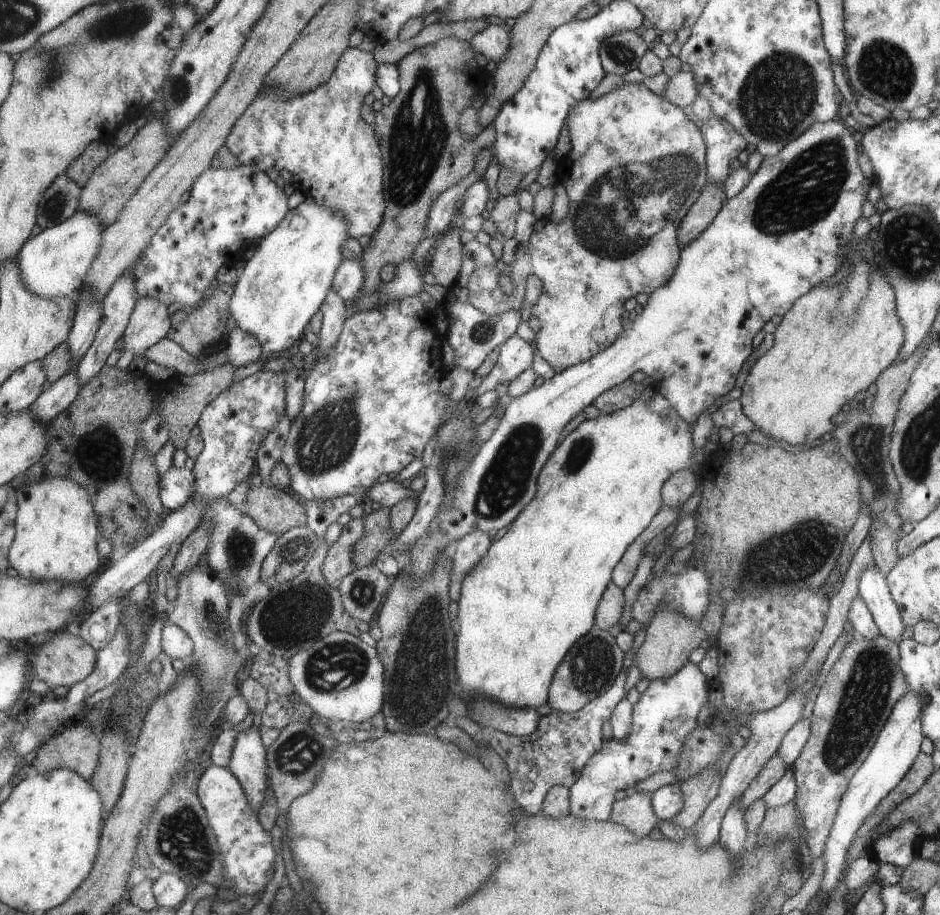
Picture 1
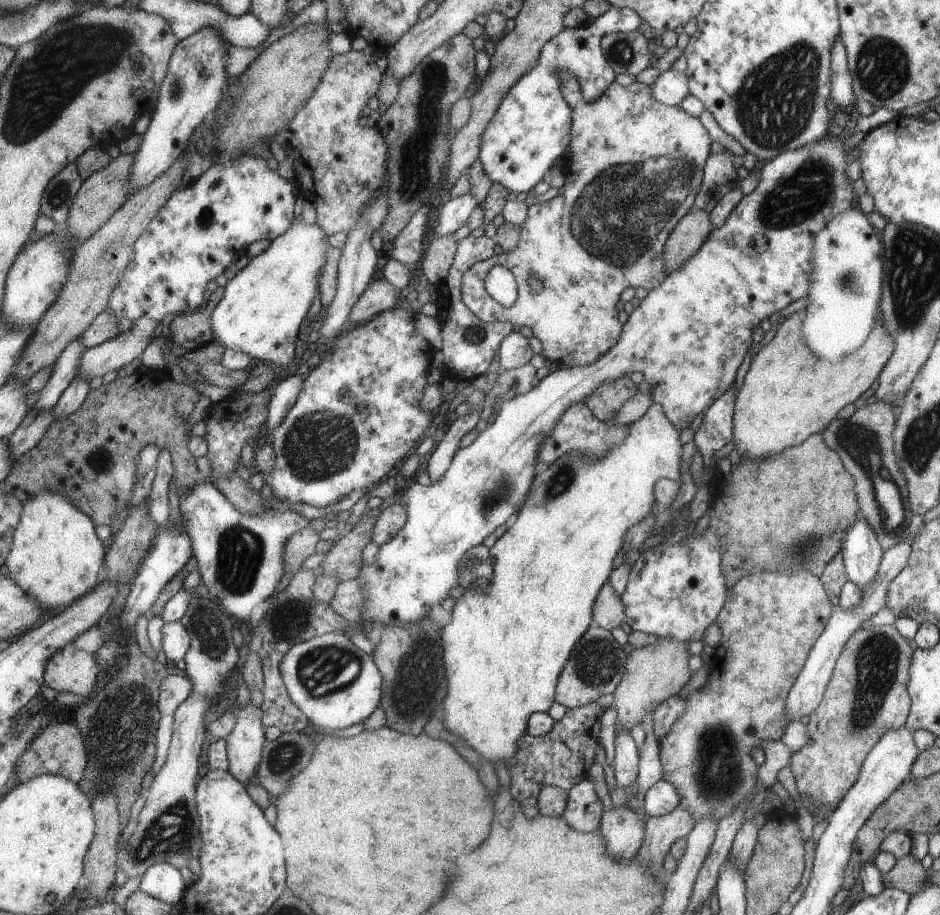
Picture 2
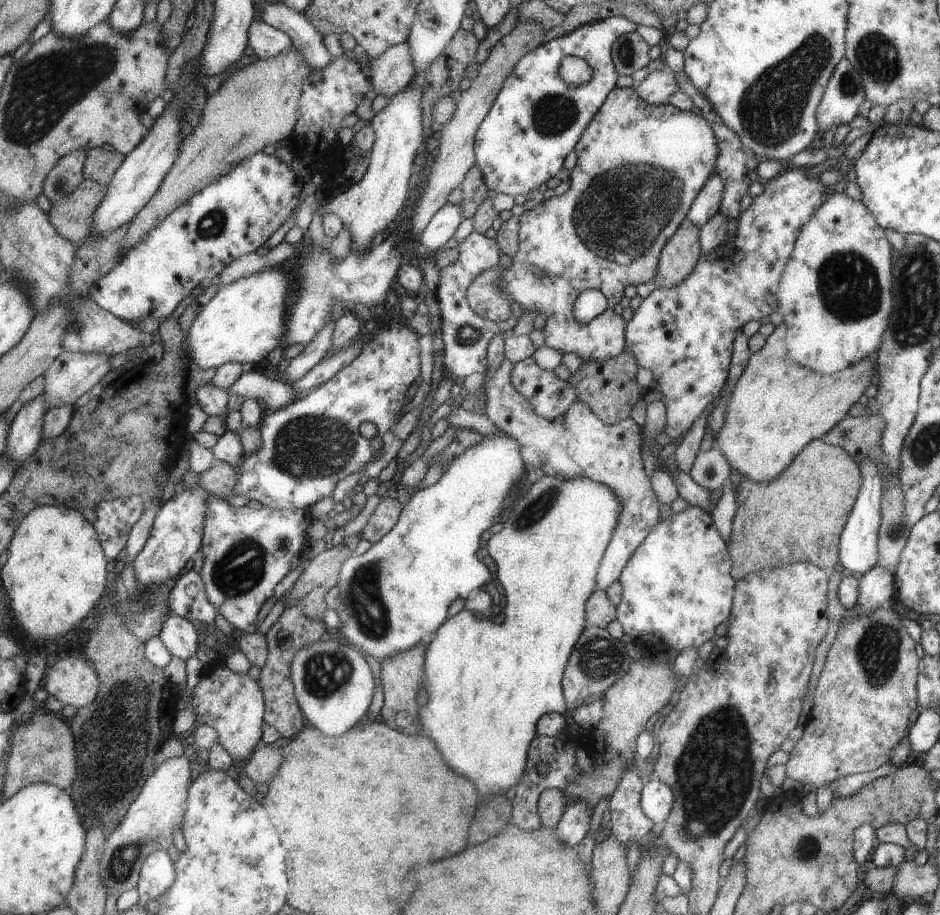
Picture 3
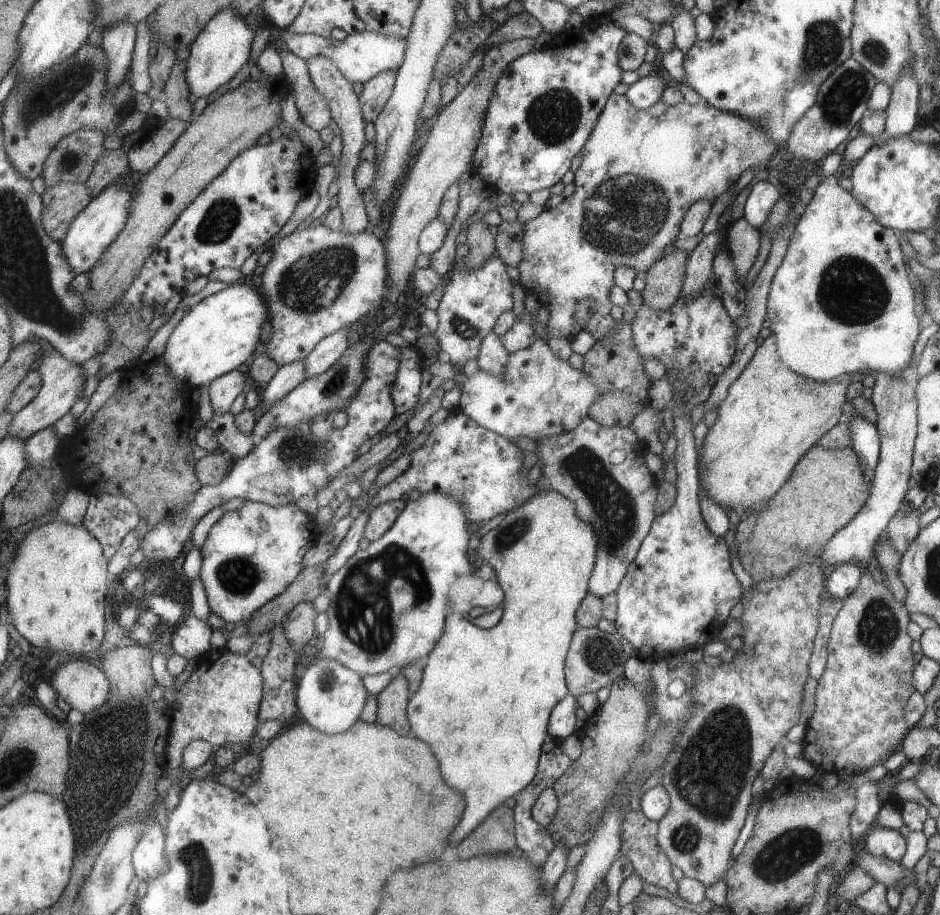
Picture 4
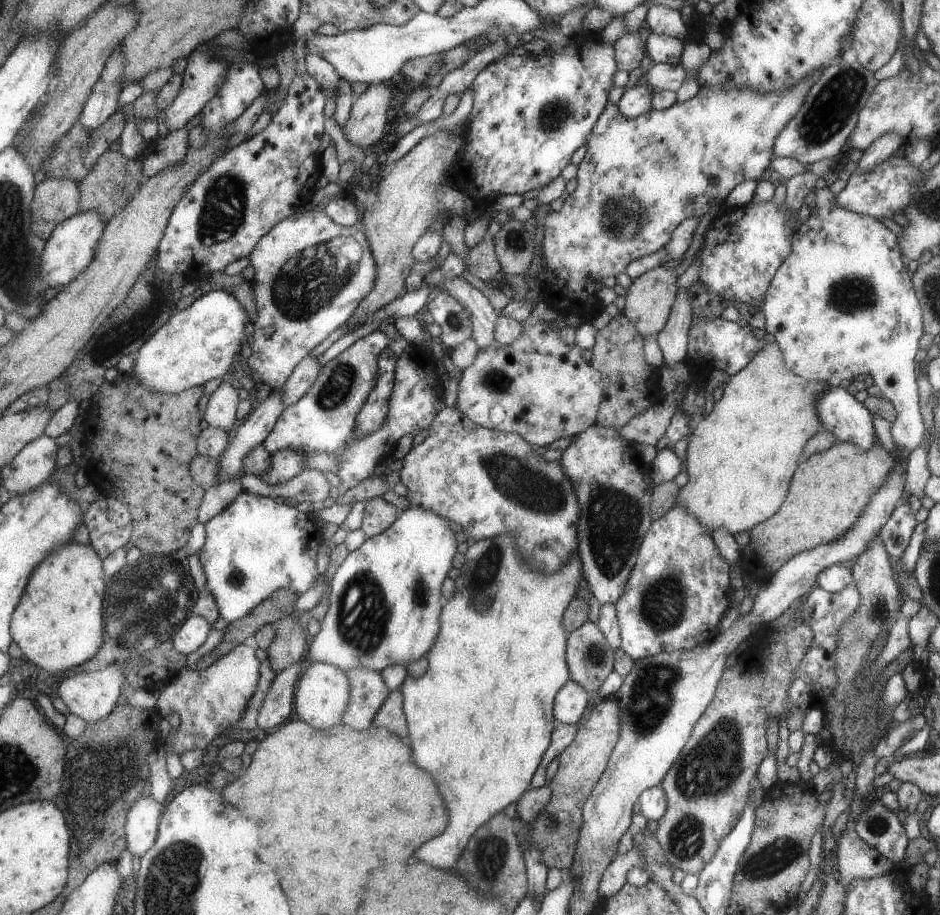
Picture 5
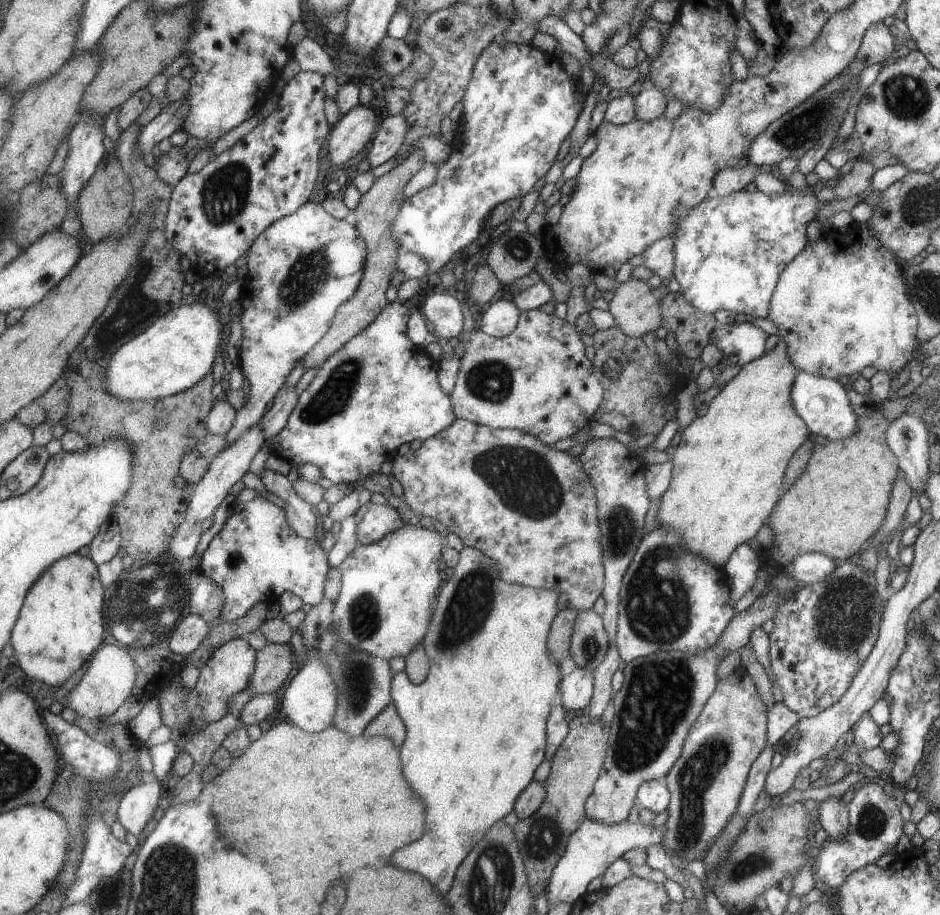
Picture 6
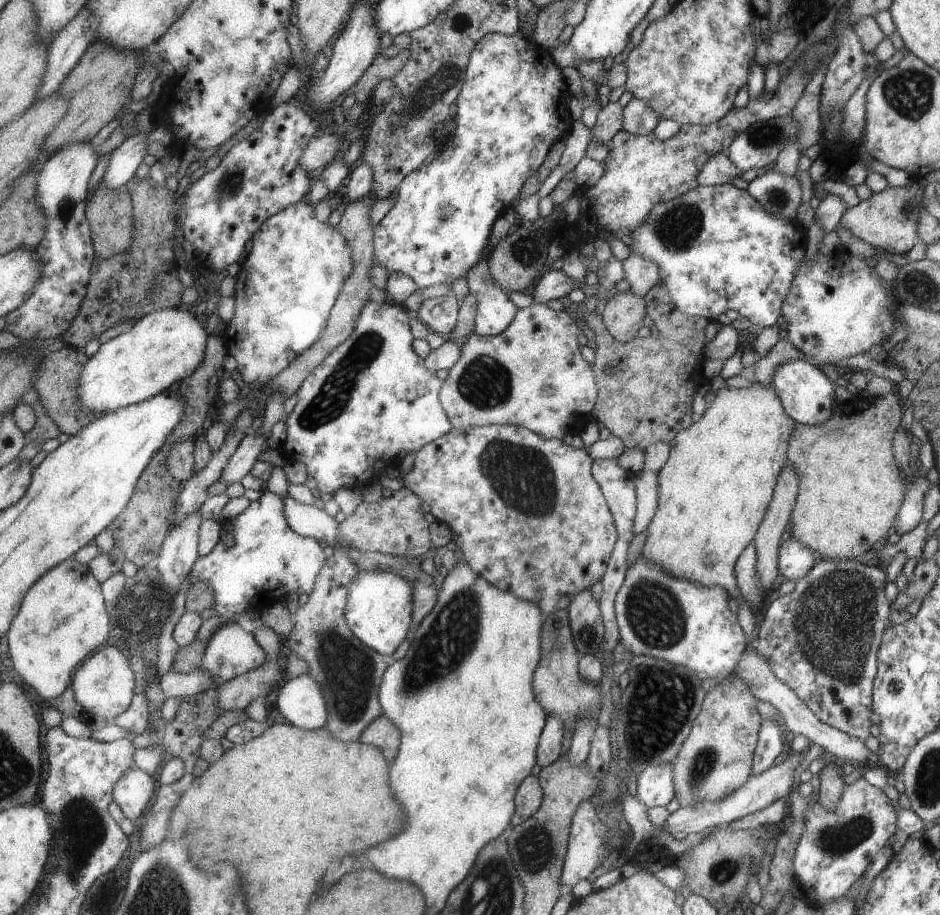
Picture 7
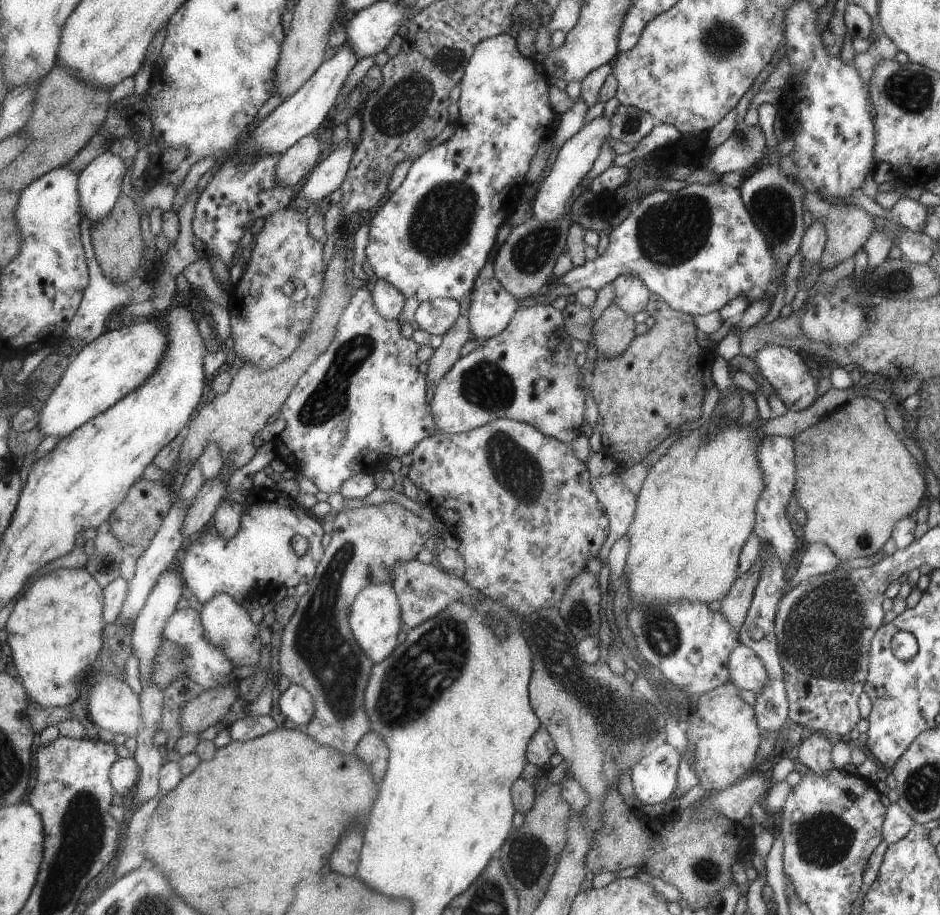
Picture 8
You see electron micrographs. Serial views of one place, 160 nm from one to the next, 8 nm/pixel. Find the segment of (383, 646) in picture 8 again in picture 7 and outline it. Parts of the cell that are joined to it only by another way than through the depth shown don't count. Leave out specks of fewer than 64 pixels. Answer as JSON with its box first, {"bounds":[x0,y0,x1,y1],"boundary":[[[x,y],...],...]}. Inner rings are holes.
{"bounds":[344,570,412,659],"boundary":[[[360,570],[347,588],[344,619],[352,633],[365,646],[388,659],[409,630],[412,616],[412,583],[394,572]]]}

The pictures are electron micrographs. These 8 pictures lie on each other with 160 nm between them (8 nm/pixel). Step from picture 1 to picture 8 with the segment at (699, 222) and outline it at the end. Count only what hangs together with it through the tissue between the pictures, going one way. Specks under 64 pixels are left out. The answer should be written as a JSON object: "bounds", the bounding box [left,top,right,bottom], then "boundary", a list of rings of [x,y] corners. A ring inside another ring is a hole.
{"bounds":[591,303,636,358],"boundary":[[[610,303],[601,312],[600,316],[594,320],[591,345],[595,346],[597,355],[605,358],[615,358],[618,354],[623,353],[631,344],[632,338],[636,336],[635,325],[632,314],[627,314],[615,303]]]}

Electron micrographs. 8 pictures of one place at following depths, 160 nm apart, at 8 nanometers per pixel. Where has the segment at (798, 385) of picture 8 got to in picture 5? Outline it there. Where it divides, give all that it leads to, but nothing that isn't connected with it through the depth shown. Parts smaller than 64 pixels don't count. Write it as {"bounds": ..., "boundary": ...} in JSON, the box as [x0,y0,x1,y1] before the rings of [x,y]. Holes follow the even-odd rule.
{"bounds":[816,386,877,451],"boundary":[[[828,386],[818,395],[816,413],[820,416],[821,429],[831,432],[837,442],[853,443],[866,451],[877,440],[872,413],[843,388]]]}

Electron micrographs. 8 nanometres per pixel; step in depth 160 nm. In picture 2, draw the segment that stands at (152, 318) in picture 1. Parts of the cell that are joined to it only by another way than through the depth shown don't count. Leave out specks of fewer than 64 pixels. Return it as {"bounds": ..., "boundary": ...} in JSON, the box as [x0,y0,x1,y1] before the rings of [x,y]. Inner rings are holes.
{"bounds":[78,317,159,380],"boundary":[[[141,317],[134,321],[128,331],[96,347],[89,347],[82,356],[78,375],[91,380],[131,364],[147,350],[154,335],[158,335],[158,329],[159,323],[152,318]]]}

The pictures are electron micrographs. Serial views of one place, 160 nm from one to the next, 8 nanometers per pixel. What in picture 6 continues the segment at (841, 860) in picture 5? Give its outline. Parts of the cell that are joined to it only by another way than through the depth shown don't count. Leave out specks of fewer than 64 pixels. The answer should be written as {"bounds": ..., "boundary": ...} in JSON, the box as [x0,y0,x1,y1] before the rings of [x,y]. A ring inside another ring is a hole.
{"bounds":[815,797,848,841],"boundary":[[[827,797],[815,811],[823,835],[831,841],[843,841],[848,832],[848,807],[838,797]]]}

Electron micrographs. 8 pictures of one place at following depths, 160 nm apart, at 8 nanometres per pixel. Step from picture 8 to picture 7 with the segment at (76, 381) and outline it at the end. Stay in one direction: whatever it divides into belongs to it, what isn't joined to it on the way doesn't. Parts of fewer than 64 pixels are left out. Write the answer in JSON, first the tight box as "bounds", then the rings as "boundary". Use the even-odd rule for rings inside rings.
{"bounds":[78,307,209,414],"boundary":[[[185,307],[150,312],[130,331],[102,344],[100,351],[90,357],[80,378],[78,405],[104,414],[174,389],[201,366],[209,337],[204,317]]]}

